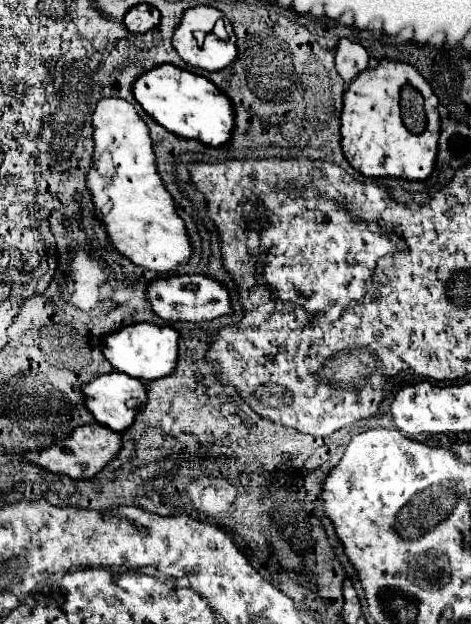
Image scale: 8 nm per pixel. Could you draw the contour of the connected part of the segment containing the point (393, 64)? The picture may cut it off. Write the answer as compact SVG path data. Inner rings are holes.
M383 59L377 69L359 73L343 95L341 113L341 147L349 165L365 177L395 177L409 181L425 181L431 177L437 161L437 141L441 133L441 117L437 97L421 73L407 63ZM413 87L425 99L427 127L423 133L411 133L401 119L401 89Z

